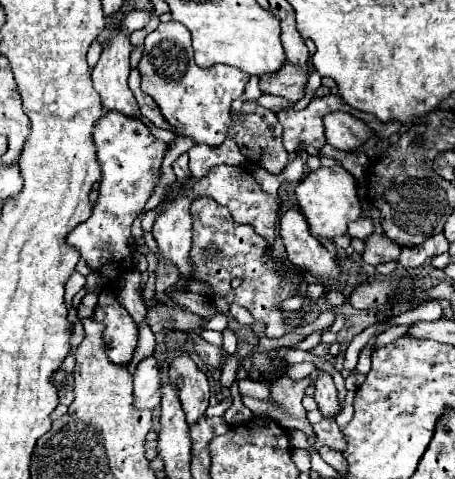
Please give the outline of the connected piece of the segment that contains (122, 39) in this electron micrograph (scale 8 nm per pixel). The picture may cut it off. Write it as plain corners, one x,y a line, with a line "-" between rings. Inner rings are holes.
116,18
114,20
114,28
108,36
108,46
102,50
100,54
100,60
98,64
94,66
92,70
92,82
94,82
94,88
96,92
100,94
102,98
102,106
106,110
116,110
116,112
122,112
126,116
140,116
140,110
138,110
138,104
136,104
136,98
132,94
132,90
128,88
128,74
130,74
130,54
134,50
134,46
130,44
130,38
122,32
118,32
122,26
122,20

